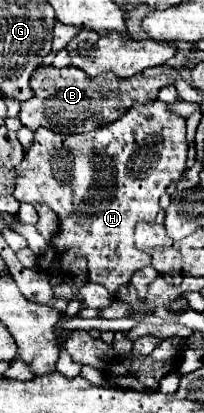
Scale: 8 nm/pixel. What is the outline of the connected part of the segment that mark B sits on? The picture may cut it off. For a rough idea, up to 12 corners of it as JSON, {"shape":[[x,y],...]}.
{"shape":[[39,67],[19,119],[31,131],[87,133],[135,103],[173,75],[89,77]]}

